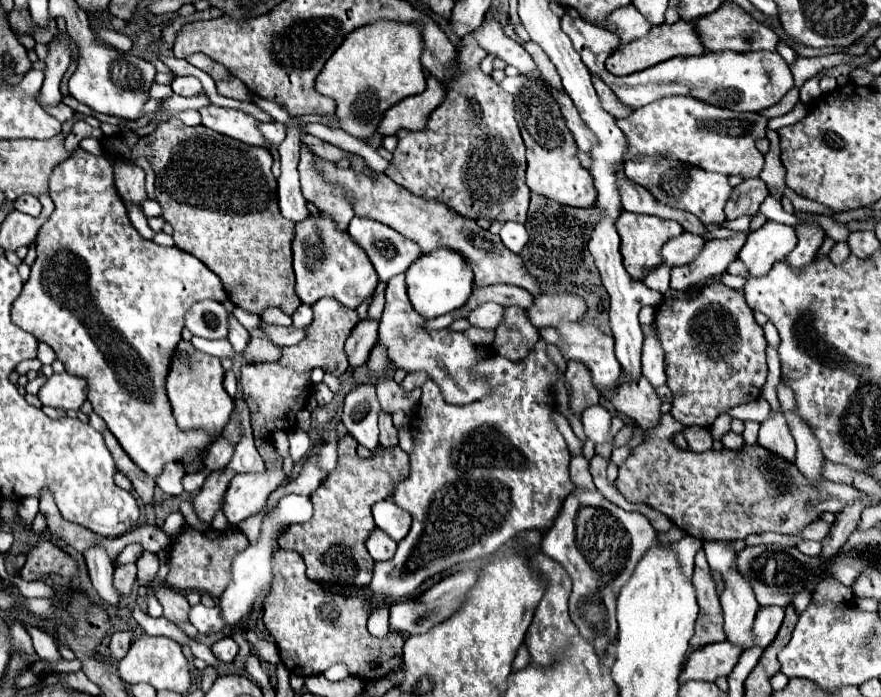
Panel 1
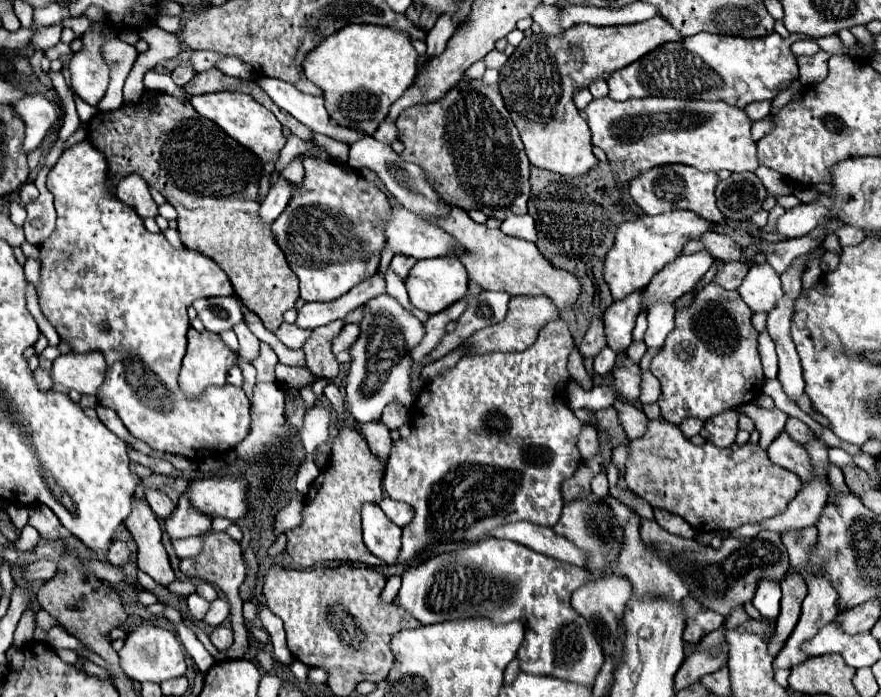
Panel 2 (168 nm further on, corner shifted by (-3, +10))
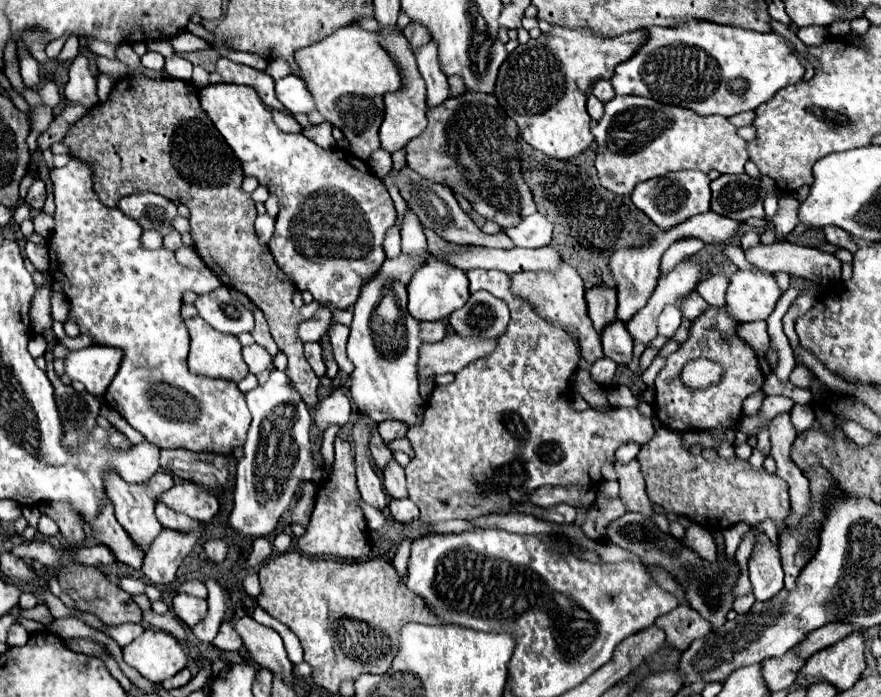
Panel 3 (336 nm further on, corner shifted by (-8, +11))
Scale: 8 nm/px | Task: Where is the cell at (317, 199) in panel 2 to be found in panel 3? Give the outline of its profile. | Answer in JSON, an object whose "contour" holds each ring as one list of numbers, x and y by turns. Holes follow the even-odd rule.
{"contour":[[211,84,199,92,201,108,211,116,215,128,233,148,235,156,243,164,247,176,255,176,259,184,269,186,279,198,279,214,269,248,283,272,287,272,299,290,309,290,313,298,323,304,337,304,337,308,349,308,361,294,365,282,369,282,385,262,383,242,387,230,397,220,397,210,385,188,385,184,373,174,367,162,357,160,351,150,335,148,323,150,303,134,285,134,273,122,271,110,261,102,259,94,251,86,239,84]]}

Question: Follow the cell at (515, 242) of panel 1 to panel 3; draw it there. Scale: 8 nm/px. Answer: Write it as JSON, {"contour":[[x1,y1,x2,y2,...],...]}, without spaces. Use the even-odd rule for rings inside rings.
{"contour":[[539,212,523,218,517,226,505,230,505,234,513,240,515,246,523,248,543,248,551,240,553,226]]}

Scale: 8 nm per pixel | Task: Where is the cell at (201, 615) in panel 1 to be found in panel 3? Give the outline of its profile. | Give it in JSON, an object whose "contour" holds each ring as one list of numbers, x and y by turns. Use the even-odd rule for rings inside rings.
{"contour":[[177,594,173,598,173,610,177,618,181,618,187,626,195,626,207,612,207,602,189,594]]}

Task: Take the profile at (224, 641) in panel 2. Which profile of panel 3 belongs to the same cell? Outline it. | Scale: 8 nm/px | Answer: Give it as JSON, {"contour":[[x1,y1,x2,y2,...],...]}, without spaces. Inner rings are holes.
{"contour":[[225,620,219,628,219,634,213,640,213,646,219,650,239,650,243,646,243,640,241,640,239,632,233,628,233,624,229,620]]}

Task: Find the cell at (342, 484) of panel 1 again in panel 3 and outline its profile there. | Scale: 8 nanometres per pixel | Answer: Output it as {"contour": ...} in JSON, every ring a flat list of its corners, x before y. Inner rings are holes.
{"contour":[[335,438,335,462,333,472,321,484,315,500,315,510,305,534,297,540,305,556,335,556,341,560,359,560,371,556,371,540,365,514,359,506,359,488,355,478,355,458,347,440]]}

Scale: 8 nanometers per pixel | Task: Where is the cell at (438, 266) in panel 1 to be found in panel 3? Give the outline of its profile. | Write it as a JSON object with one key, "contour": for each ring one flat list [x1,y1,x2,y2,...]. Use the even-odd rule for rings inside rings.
{"contour":[[437,258,427,260,411,278,411,282,407,284,407,292,409,292,409,312,413,318,417,320,443,320,449,318,449,314,457,308,461,308,467,300,469,300,469,280,467,274,451,264,445,264]]}

